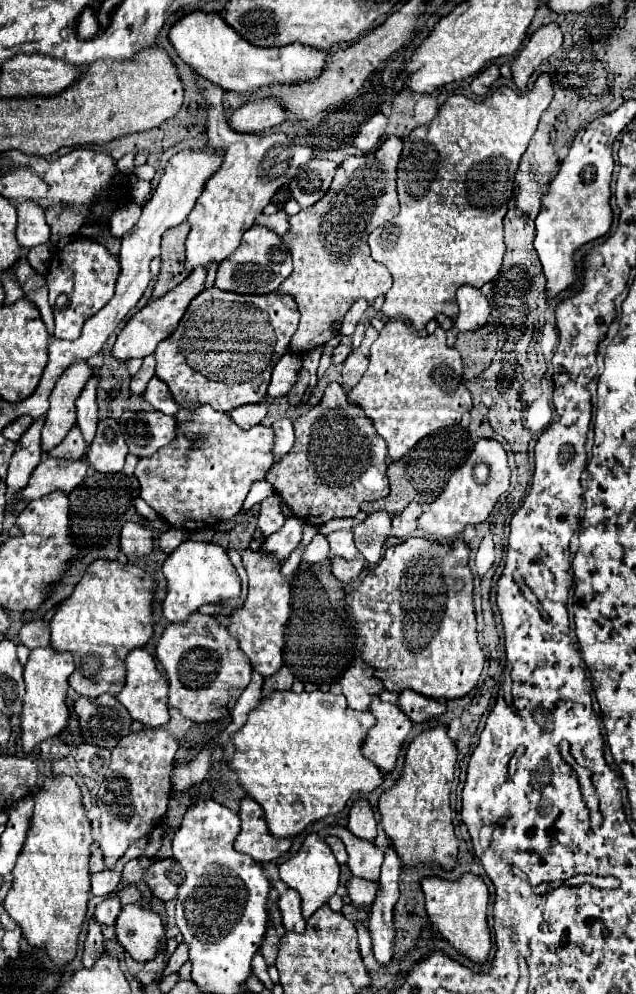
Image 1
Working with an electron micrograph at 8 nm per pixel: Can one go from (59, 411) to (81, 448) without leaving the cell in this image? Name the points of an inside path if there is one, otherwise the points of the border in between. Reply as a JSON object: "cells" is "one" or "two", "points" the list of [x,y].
{"cells":"two","points":[[45,455],[49,454],[51,449],[60,445],[76,424]]}

